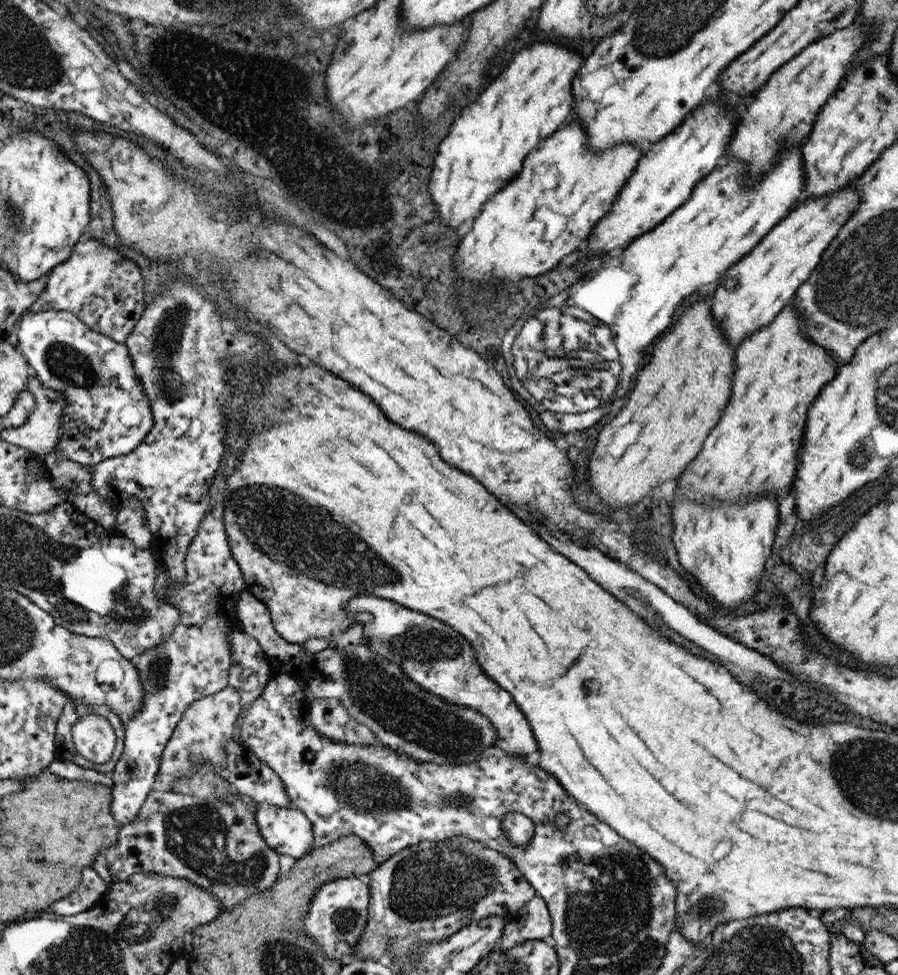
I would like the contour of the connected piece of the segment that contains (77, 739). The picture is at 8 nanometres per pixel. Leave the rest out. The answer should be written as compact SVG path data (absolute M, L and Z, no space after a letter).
M88 714L72 727L72 740L82 758L102 764L108 762L117 748L117 734L102 715Z

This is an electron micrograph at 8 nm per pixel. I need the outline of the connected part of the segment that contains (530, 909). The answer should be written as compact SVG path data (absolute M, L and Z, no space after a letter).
M536 896L529 900L529 902L520 908L520 911L510 914L507 918L508 922L504 926L502 938L499 941L497 950L510 950L516 944L522 944L526 940L544 940L552 934L552 916L550 910L544 901L544 898Z

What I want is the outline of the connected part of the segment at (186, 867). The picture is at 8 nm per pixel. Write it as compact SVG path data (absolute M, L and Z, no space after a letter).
M153 789L138 811L137 818L120 826L118 843L105 849L91 868L111 885L125 882L139 873L186 878L216 895L216 899L223 903L223 911L236 908L242 900L250 898L250 895L272 888L281 876L280 854L276 853L262 836L256 812L246 807L244 793L233 790L233 794L232 799L203 799L174 791Z

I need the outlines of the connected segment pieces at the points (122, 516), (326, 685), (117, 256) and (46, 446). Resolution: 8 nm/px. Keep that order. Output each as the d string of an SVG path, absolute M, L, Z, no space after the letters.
M134 496L127 506L120 507L115 532L119 536L133 540L140 549L150 549L154 536L152 531L144 525L144 520L146 520L146 511L141 506L140 500Z
M252 592L241 594L241 598L238 599L237 613L238 620L241 621L240 628L259 641L261 648L272 659L270 665L273 675L282 673L294 677L294 680L300 682L308 700L336 698L350 712L350 716L354 720L366 724L372 730L378 741L390 746L392 750L402 752L404 756L410 756L418 764L422 764L422 762L434 762L434 764L446 764L446 766L449 764L454 766L474 764L478 760L478 756L486 748L492 748L498 740L498 731L496 731L494 723L490 723L488 717L484 717L482 713L472 707L448 703L442 697L426 691L420 684L414 683L412 678L402 671L400 665L390 662L371 649L368 641L361 641L358 644L350 643L340 650L325 646L317 654L307 653L303 648L303 643L290 643L277 631L270 611Z
M91 237L78 241L73 254L48 273L46 288L31 304L30 310L73 312L91 329L124 343L143 315L144 298L144 280L138 265L101 240Z
M34 373L30 376L28 391L36 398L36 409L22 427L3 429L1 439L43 455L58 443L63 430L60 418L64 416L64 408L69 403L61 392L45 388Z

